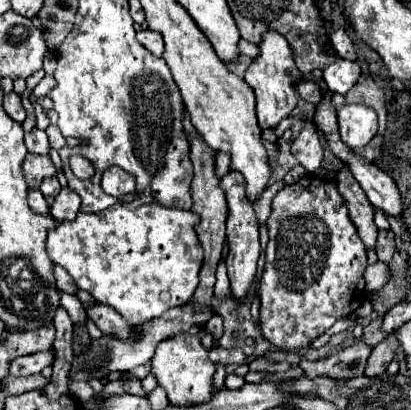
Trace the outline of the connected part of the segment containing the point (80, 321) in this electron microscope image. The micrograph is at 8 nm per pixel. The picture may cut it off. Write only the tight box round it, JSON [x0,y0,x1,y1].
[60,293,86,327]

